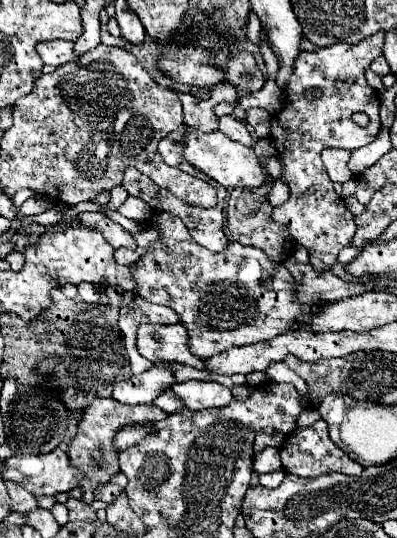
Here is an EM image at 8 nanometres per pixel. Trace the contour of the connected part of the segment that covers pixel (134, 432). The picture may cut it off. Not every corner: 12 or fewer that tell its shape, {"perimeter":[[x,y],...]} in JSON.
{"perimeter":[[123,427],[117,431],[119,451],[139,443],[149,427]]}

